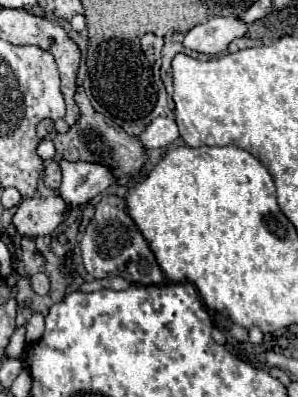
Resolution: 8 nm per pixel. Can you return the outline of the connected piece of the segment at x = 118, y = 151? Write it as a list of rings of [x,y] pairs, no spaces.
[[[78,86],[78,92],[76,92],[76,102],[78,102],[78,106],[80,106],[80,110],[82,110],[82,116],[80,116],[80,120],[78,120],[66,134],[58,134],[58,136],[54,138],[56,152],[58,152],[62,158],[72,160],[72,162],[76,162],[76,160],[86,160],[86,162],[104,164],[104,166],[108,166],[108,168],[114,170],[114,174],[116,174],[116,178],[118,178],[118,184],[126,186],[126,184],[128,184],[128,178],[130,178],[132,174],[136,174],[136,172],[140,170],[140,166],[144,164],[144,160],[146,160],[146,154],[144,154],[146,150],[144,150],[144,146],[138,142],[138,138],[128,136],[128,134],[126,134],[118,124],[114,124],[110,118],[98,114],[98,112],[90,106],[90,102],[88,102],[88,98],[86,98],[86,94],[84,94],[84,90],[82,90],[80,86]]]

